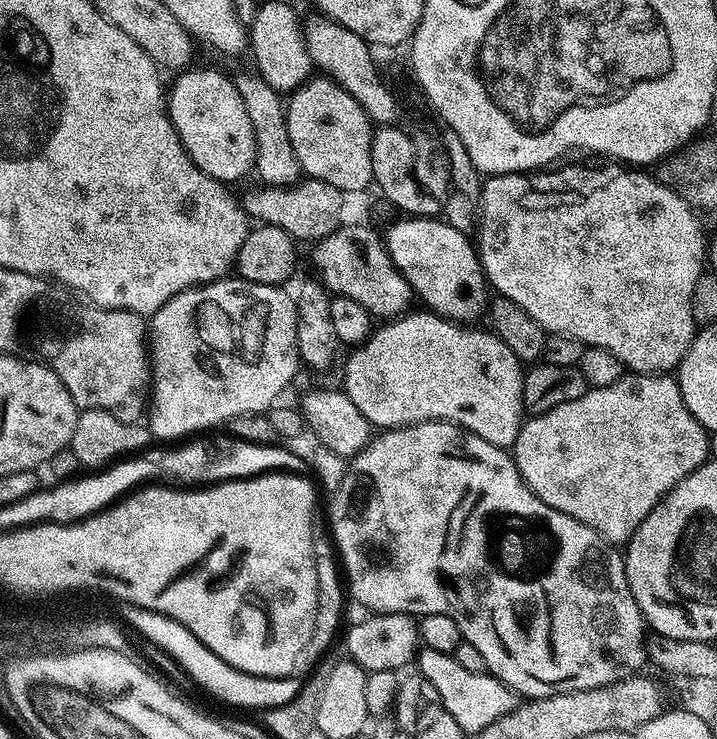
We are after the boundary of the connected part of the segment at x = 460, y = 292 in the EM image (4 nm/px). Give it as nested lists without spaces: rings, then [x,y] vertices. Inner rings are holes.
[[[396,218],[386,232],[386,247],[394,266],[404,275],[425,309],[457,322],[483,317],[490,303],[490,285],[484,278],[473,241],[443,218]]]

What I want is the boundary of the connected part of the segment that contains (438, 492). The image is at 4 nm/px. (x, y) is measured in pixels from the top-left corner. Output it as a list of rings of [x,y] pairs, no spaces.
[[[427,420],[425,424],[409,424],[407,428],[381,431],[368,441],[366,448],[351,457],[341,488],[331,500],[331,539],[338,549],[351,599],[365,603],[376,614],[406,612],[413,618],[446,614],[454,618],[454,622],[458,622],[462,639],[470,642],[470,646],[475,646],[482,658],[486,658],[488,672],[497,676],[507,688],[511,688],[517,697],[558,696],[574,690],[606,686],[637,675],[643,669],[640,667],[646,664],[648,649],[644,615],[642,610],[638,610],[638,602],[634,602],[634,594],[630,594],[623,555],[597,532],[590,530],[590,526],[546,506],[542,498],[538,498],[524,485],[524,479],[520,477],[516,464],[505,449],[478,438],[459,424]]]

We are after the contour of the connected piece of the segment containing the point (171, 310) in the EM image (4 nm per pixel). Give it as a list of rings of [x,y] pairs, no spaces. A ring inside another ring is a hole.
[[[221,278],[218,280],[213,280],[211,284],[202,284],[194,288],[188,288],[184,292],[180,292],[174,298],[170,298],[170,302],[166,302],[163,304],[161,308],[159,308],[154,315],[150,317],[150,363],[152,366],[152,391],[150,393],[150,411],[147,413],[146,416],[146,424],[147,427],[150,429],[153,437],[157,441],[159,440],[176,440],[172,442],[180,442],[183,441],[185,438],[192,438],[195,432],[204,432],[207,428],[216,428],[219,424],[227,425],[231,420],[234,418],[238,418],[239,416],[254,416],[257,414],[264,414],[269,411],[277,403],[276,400],[279,398],[280,395],[284,392],[284,387],[287,386],[288,383],[291,382],[292,379],[296,376],[296,371],[302,368],[302,363],[300,360],[299,352],[298,352],[298,324],[299,320],[296,317],[296,301],[290,295],[287,296],[284,293],[285,289],[283,287],[277,286],[275,284],[255,284],[254,282],[250,282],[249,280],[242,280],[239,278]]]

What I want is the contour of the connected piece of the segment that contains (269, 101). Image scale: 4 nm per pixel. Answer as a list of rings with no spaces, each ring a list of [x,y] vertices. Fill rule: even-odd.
[[[255,70],[244,72],[235,77],[238,94],[242,94],[242,102],[246,105],[246,114],[250,114],[250,126],[254,126],[254,142],[256,143],[255,175],[260,175],[265,185],[283,186],[294,184],[301,179],[298,154],[294,154],[294,142],[290,142],[286,100],[281,93],[274,90],[260,77]]]

